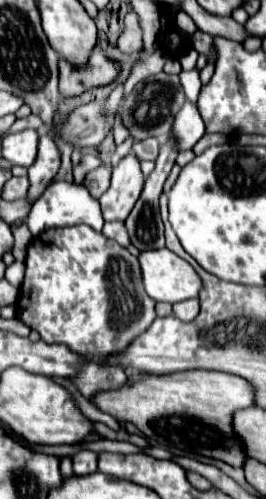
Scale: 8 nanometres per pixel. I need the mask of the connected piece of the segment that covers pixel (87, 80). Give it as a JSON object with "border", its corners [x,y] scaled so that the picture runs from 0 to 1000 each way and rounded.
{"border":[[[346,104],[338,120],[308,132],[286,132],[248,116],[226,116],[226,184],[241,192],[293,192],[316,180],[429,164],[436,148],[444,132],[376,104]]]}

